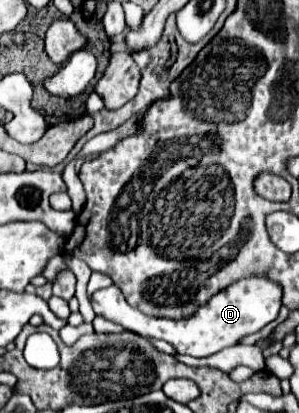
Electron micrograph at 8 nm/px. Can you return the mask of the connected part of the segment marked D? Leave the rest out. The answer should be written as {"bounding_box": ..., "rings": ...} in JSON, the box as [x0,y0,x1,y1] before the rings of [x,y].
{"bounding_box":[91,277,281,357],"rings":[[[257,277],[241,279],[241,281],[233,283],[231,287],[227,287],[225,291],[211,297],[209,303],[199,307],[199,311],[195,315],[183,317],[179,321],[155,319],[155,317],[149,317],[149,315],[137,311],[135,307],[129,307],[123,293],[115,285],[95,291],[91,297],[91,305],[97,315],[101,315],[113,323],[119,323],[133,333],[163,339],[163,341],[171,343],[177,353],[185,353],[191,357],[207,357],[225,347],[235,345],[243,335],[255,333],[263,325],[271,323],[277,317],[279,307],[281,307],[281,285],[271,283],[267,279],[257,279]]]}

